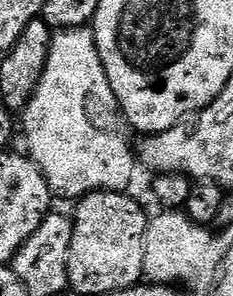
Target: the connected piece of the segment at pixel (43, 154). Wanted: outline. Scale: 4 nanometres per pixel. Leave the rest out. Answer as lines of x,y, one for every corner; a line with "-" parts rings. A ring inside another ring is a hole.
76,27
75,29
67,29
66,31
58,31
53,36
51,41
51,47
47,53
47,65
43,69
43,75
39,77
39,85
35,85
35,93
31,97
31,101
25,106
23,112
23,118
25,118
25,143
27,148
27,154
32,159
33,164
36,165
43,173
43,177
47,181
50,191
54,196
60,197
61,195
65,199
70,201
76,201
82,199
85,195
90,195
96,191
124,191
128,192
129,182
133,179
133,159
135,163
135,151
129,148
129,143
120,135
117,131
108,131
105,127
100,127
99,124
93,120
93,111
89,106
92,105
93,99
107,99
107,101
113,99
113,90
111,85
107,81
107,73
103,69
103,61
99,57
97,52
97,42
93,36
92,30
89,27

